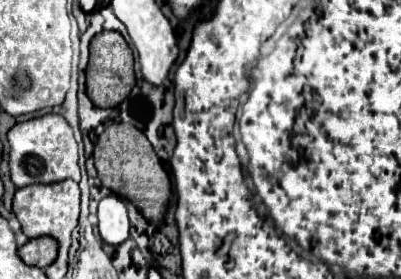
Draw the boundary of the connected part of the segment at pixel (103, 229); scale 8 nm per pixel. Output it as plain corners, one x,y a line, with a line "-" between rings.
108,195
98,203
98,229
100,237
110,245
120,245
130,233
128,209
122,197

